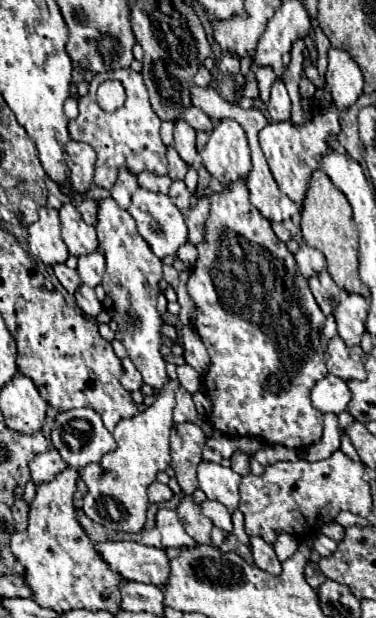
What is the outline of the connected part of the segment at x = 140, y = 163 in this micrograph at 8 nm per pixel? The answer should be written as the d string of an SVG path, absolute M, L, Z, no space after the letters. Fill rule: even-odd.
M132 69L98 73L90 81L88 93L84 97L80 97L80 113L76 119L72 119L68 123L68 131L74 141L82 141L82 143L88 143L90 147L94 147L94 151L98 155L94 183L98 187L112 189L120 167L126 167L136 175L142 171L154 171L158 175L166 175L168 161L166 161L166 147L160 139L160 119L156 117L156 113L150 107L148 91L142 81L142 75ZM106 79L118 79L126 89L126 103L120 109L116 109L114 113L102 111L96 101L96 89Z

